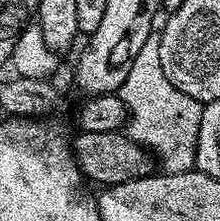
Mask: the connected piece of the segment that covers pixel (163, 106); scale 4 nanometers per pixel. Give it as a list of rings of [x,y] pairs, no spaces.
[[[146,48],[129,65],[119,95],[128,112],[127,135],[152,153],[160,171],[171,174],[194,171],[203,105],[191,94],[171,86],[171,78],[163,74],[163,62],[159,62],[155,48]]]

